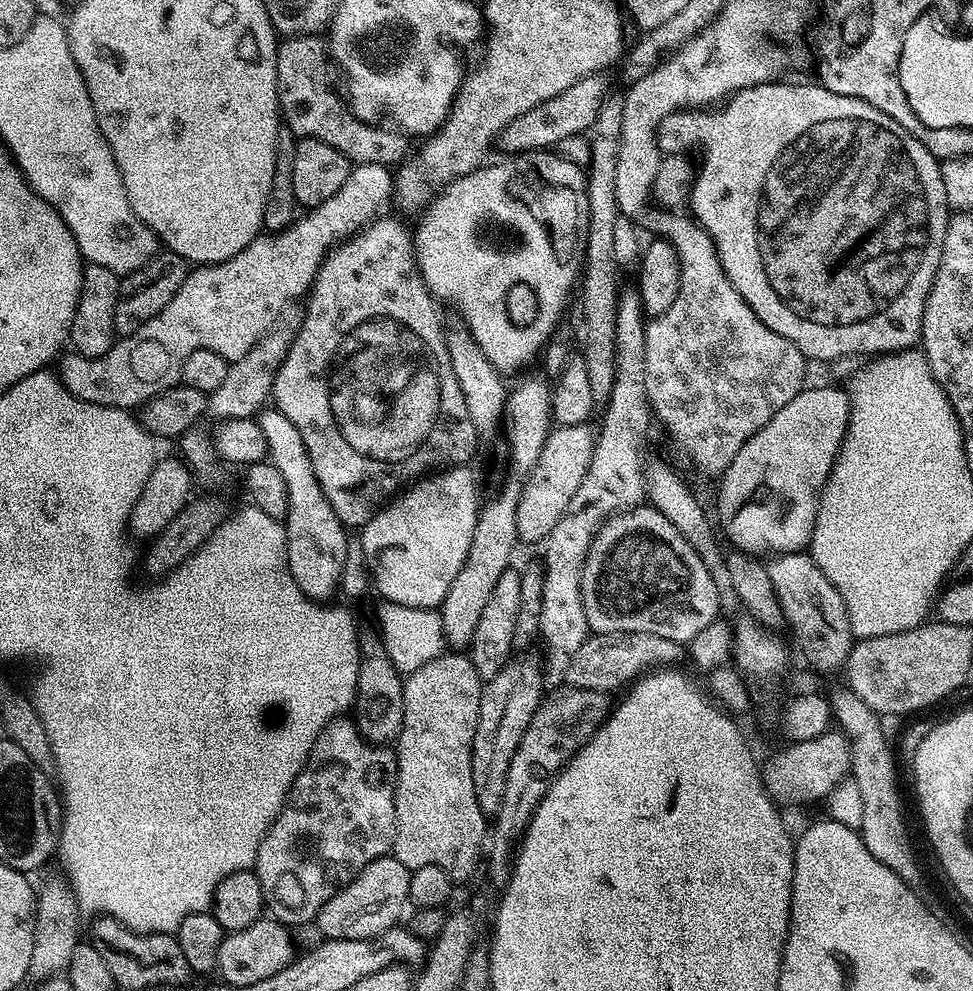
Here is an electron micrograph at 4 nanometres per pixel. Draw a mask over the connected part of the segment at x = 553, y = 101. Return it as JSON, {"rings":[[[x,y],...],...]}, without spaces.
{"rings":[[[591,74],[581,77],[560,94],[538,102],[530,110],[518,114],[507,126],[502,129],[498,137],[501,153],[515,154],[533,150],[548,150],[553,146],[560,146],[563,140],[576,136],[579,132],[587,133],[596,120],[598,110],[602,106],[604,97],[609,95],[608,80],[604,74]]]}

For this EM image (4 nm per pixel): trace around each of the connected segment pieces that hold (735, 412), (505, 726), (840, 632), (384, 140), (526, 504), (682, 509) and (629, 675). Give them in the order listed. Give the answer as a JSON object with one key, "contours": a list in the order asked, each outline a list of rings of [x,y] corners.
{"contours":[[[[709,233],[704,240],[688,240],[676,253],[680,263],[678,294],[661,316],[647,321],[644,329],[648,407],[702,471],[722,474],[744,443],[805,387],[804,368],[800,363],[805,363],[806,357],[794,342],[782,338],[782,334],[774,334],[774,330],[754,314],[746,298],[734,290],[722,270],[716,244]]],[[[518,660],[509,662],[480,691],[479,722],[472,747],[471,772],[474,774],[475,794],[486,814],[492,814],[503,805],[512,756],[544,697],[543,673],[539,663]]],[[[807,551],[782,552],[773,555],[767,561],[767,566],[770,574],[770,586],[774,586],[774,594],[778,594],[778,606],[783,623],[786,628],[788,624],[797,646],[800,647],[801,654],[808,659],[807,667],[819,674],[839,673],[847,662],[847,656],[854,643],[850,618],[846,614],[846,602],[842,602],[842,594],[838,594],[838,590],[832,585],[830,578],[826,578],[826,574],[822,574],[822,570]]],[[[319,35],[289,36],[279,41],[276,49],[276,99],[286,128],[293,132],[293,137],[314,138],[326,142],[326,146],[334,146],[334,150],[351,160],[353,165],[399,165],[409,155],[409,137],[400,130],[391,132],[388,128],[367,124],[364,121],[367,119],[353,112],[345,101],[343,104],[328,89],[328,64],[330,53]]],[[[588,424],[576,426],[556,426],[551,429],[542,446],[542,454],[538,454],[538,462],[524,480],[524,489],[518,498],[518,537],[521,541],[547,540],[550,530],[558,526],[566,506],[570,506],[570,498],[582,486],[582,478],[586,478],[586,470],[592,461],[592,451],[596,438]]],[[[656,460],[647,465],[644,470],[644,479],[646,481],[646,496],[650,501],[651,507],[657,508],[659,512],[668,518],[672,525],[686,538],[691,544],[691,548],[702,559],[703,566],[716,584],[716,590],[728,598],[735,597],[736,591],[733,586],[733,579],[729,574],[729,567],[725,564],[725,553],[720,550],[719,537],[715,536],[712,526],[700,506],[700,500],[694,493],[688,489],[688,484],[671,468],[668,464]]],[[[642,631],[592,634],[574,652],[567,666],[565,683],[582,689],[592,689],[603,693],[611,692],[610,690],[624,683],[627,685],[644,671],[656,665],[673,665],[680,652],[681,649],[672,640]]]]}

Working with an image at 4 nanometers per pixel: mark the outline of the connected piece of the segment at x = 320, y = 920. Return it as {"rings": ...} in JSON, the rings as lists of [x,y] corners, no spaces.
{"rings":[[[391,854],[380,856],[366,866],[344,888],[339,888],[320,907],[314,917],[314,925],[321,937],[330,940],[361,940],[374,938],[401,923],[404,907],[409,907],[411,871]]]}

